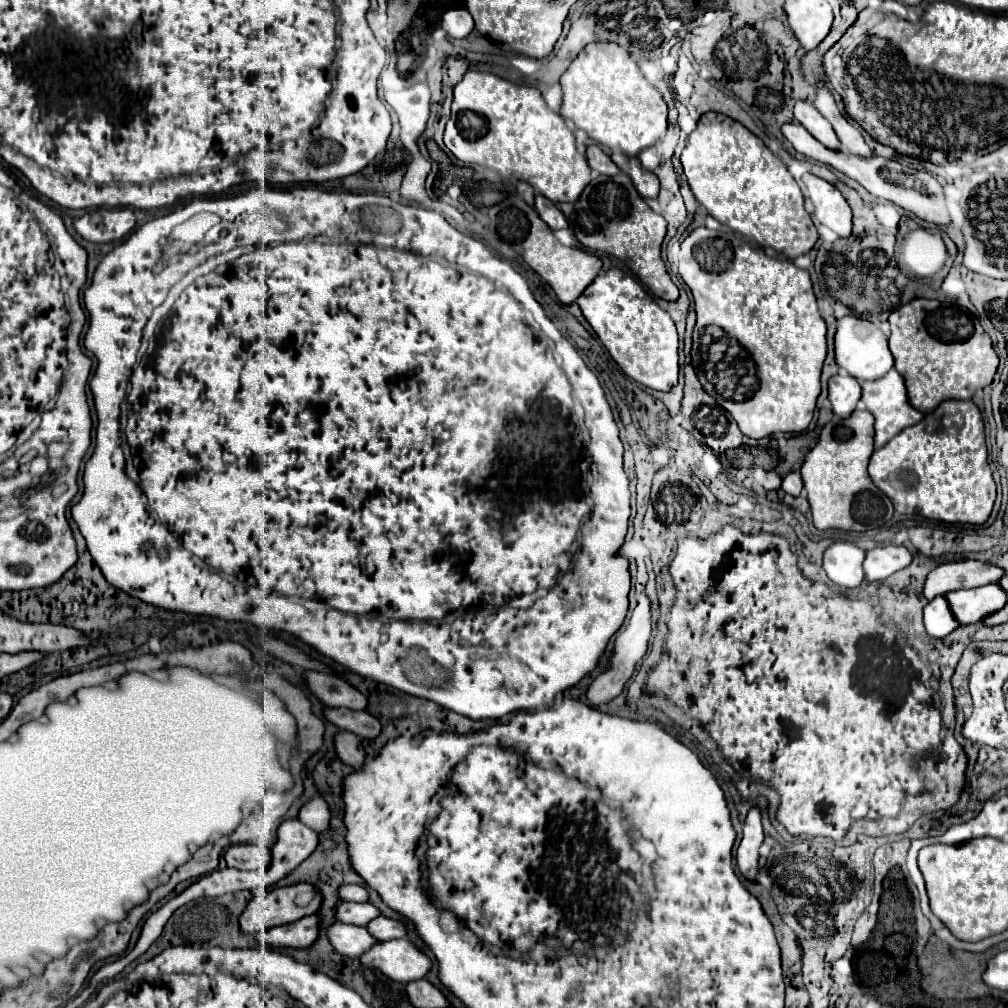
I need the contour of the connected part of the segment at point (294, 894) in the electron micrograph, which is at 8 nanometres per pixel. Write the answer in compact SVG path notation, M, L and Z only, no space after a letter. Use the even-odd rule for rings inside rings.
M298 883L298 885L292 885L292 887L282 887L282 889L274 889L274 891L268 891L268 893L258 893L244 909L244 913L238 917L238 925L240 925L240 931L242 933L250 933L250 935L256 935L260 931L266 931L266 929L272 929L272 927L278 927L278 925L286 925L286 923L292 923L292 921L298 921L306 915L312 915L318 911L320 907L320 901L322 901L322 895L308 883ZM308 893L308 899L302 901L302 895Z

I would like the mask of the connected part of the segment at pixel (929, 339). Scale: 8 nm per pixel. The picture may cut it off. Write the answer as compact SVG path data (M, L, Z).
M912 299L910 303L896 309L888 321L892 329L888 343L896 361L896 371L900 371L904 377L908 401L924 415L932 413L946 399L970 399L976 389L984 389L992 383L998 367L998 355L994 353L990 337L984 333L974 315L968 315L960 307L946 307L940 301Z

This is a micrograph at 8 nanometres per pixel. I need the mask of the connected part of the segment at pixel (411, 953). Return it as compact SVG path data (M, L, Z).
M408 939L380 941L358 957L364 967L378 969L382 975L398 983L408 983L426 977L430 959L420 953Z

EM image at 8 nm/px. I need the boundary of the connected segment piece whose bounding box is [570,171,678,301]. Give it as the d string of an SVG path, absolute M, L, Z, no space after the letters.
M618 173L614 177L598 175L584 189L580 199L574 203L574 211L570 215L576 239L592 249L618 257L628 269L656 295L666 301L678 299L678 287L672 283L666 273L664 261L660 259L660 245L666 235L666 219L654 213L646 201L638 195L632 185L632 179L626 173Z

